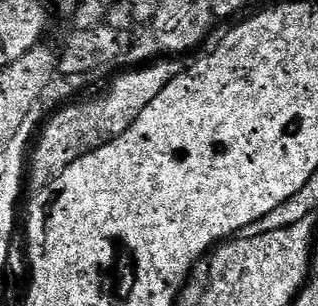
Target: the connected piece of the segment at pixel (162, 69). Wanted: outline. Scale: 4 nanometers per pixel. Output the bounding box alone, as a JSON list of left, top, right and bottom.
[27,58,185,188]

